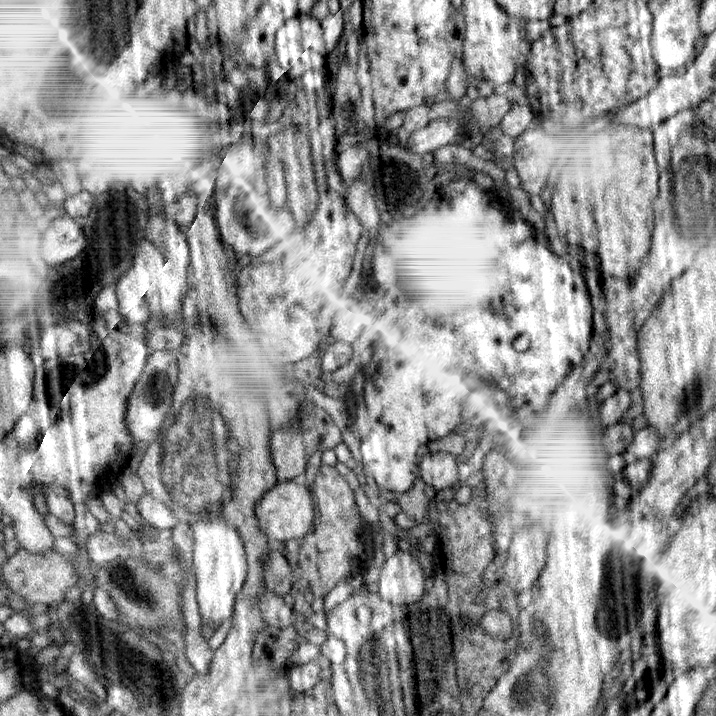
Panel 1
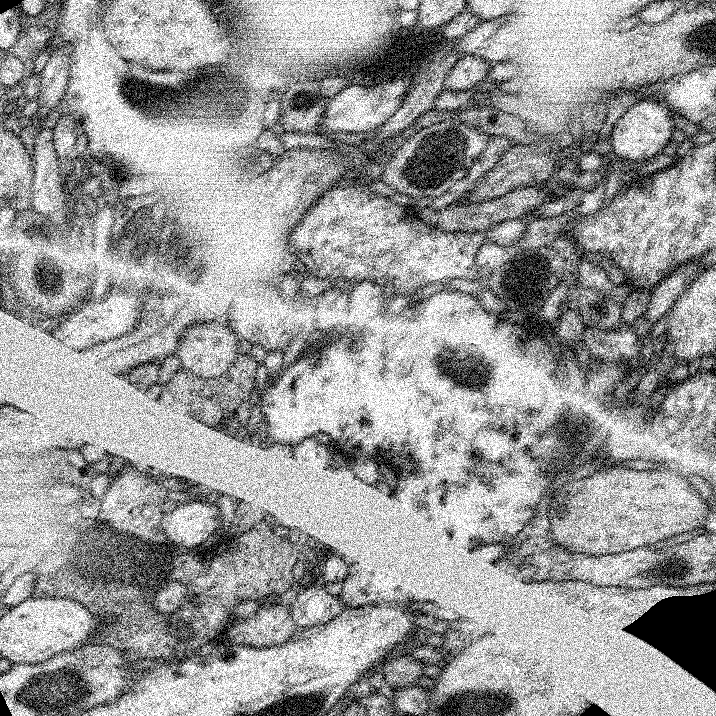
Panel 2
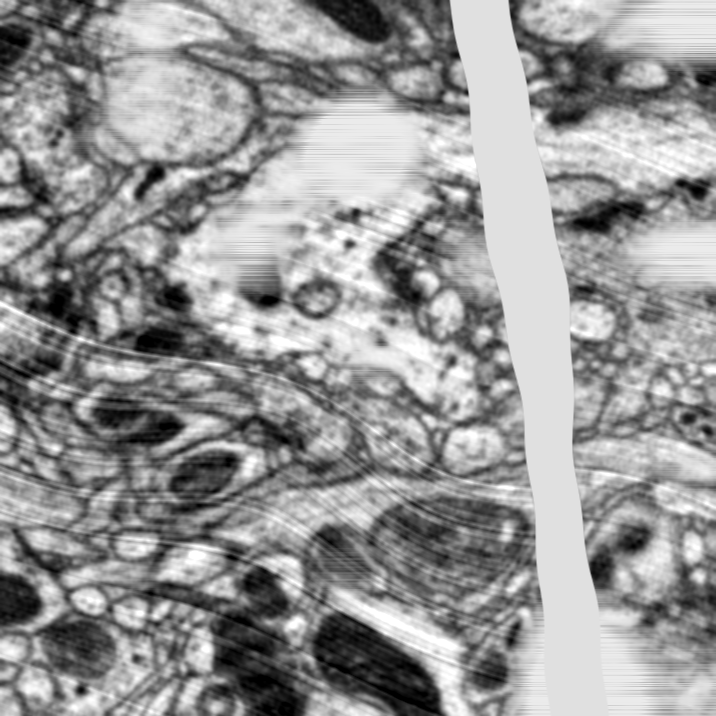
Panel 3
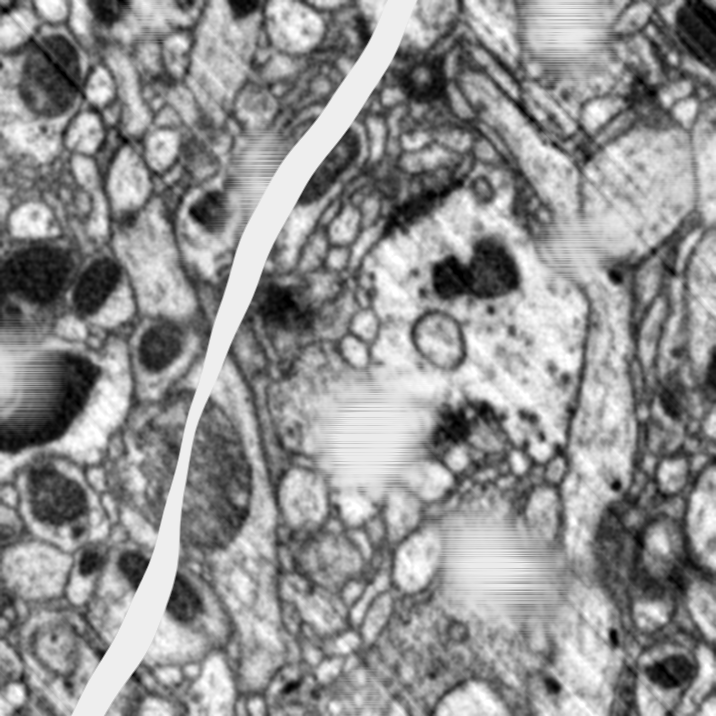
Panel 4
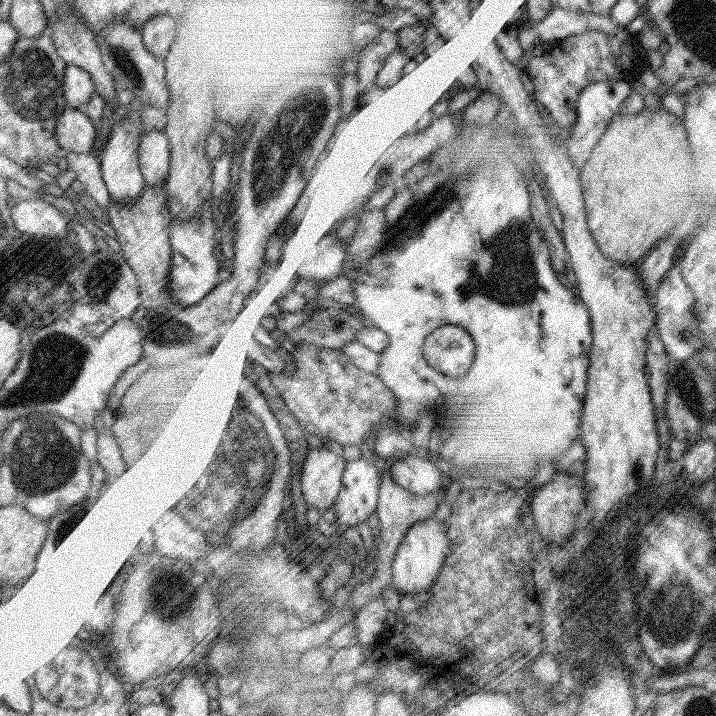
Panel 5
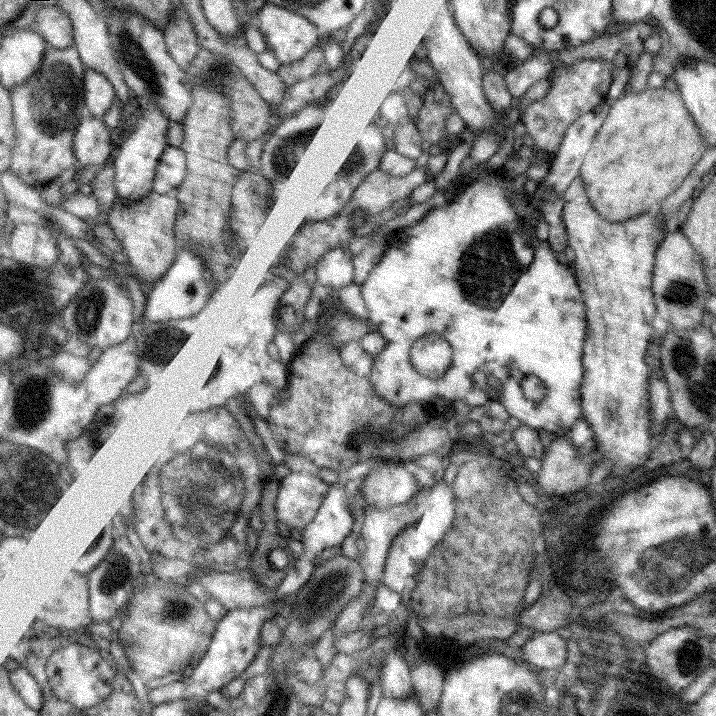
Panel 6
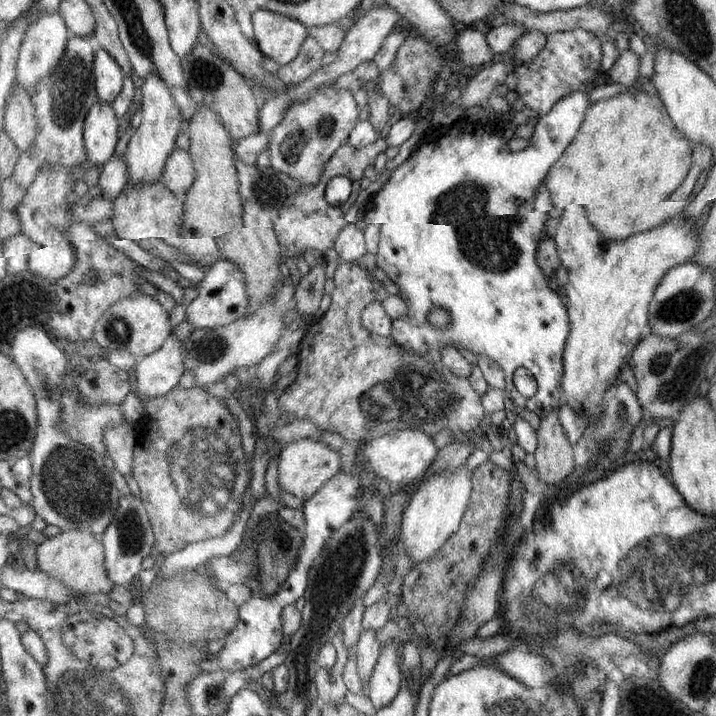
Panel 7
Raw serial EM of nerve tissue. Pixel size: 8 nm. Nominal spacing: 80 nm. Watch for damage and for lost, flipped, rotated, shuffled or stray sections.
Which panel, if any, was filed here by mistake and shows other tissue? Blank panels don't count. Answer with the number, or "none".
none

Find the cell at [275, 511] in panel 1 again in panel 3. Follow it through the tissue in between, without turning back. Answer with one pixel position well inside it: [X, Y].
[469, 446]

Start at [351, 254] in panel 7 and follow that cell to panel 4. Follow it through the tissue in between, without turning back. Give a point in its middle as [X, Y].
[344, 230]

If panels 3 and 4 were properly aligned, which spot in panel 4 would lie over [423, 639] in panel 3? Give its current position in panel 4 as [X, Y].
[88, 436]

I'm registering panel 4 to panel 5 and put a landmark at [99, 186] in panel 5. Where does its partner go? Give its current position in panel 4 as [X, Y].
[102, 185]

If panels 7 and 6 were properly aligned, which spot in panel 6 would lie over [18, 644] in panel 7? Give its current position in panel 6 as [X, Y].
[7, 680]

